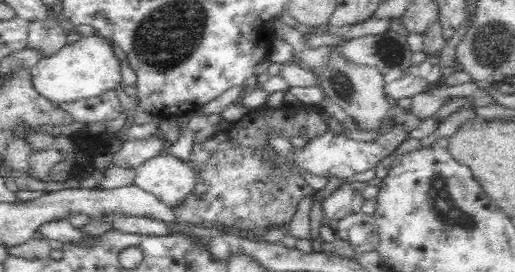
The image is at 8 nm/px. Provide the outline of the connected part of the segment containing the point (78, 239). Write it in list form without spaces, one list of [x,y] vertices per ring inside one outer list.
[[[65,218],[42,224],[36,231],[36,236],[48,240],[59,240],[62,243],[94,245],[101,234],[89,234],[86,230],[82,230],[81,227],[75,227]]]

